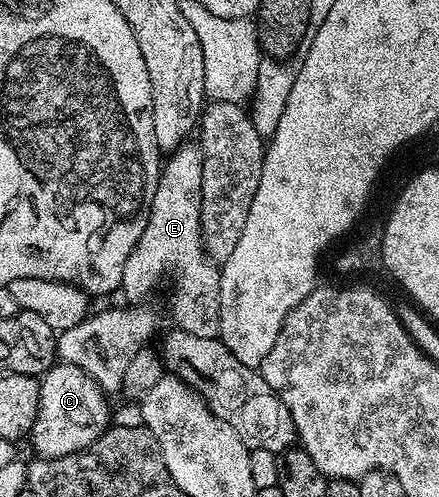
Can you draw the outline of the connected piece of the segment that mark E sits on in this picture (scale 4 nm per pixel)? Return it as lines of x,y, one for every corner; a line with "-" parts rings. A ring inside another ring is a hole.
184,145
166,156
157,181
157,189
153,193
153,205
149,209
149,221
145,221
145,233
141,233
141,241
129,253
129,261
125,261
125,273
121,273
119,286
123,287
131,305
139,305
151,295
151,290
166,275
175,275
175,288
171,291
171,315
175,318
174,326
181,331
197,333
197,337
216,338
219,334
219,310
221,309
221,285
219,284
220,268
207,256
203,247
201,233
201,165
203,154
198,146

